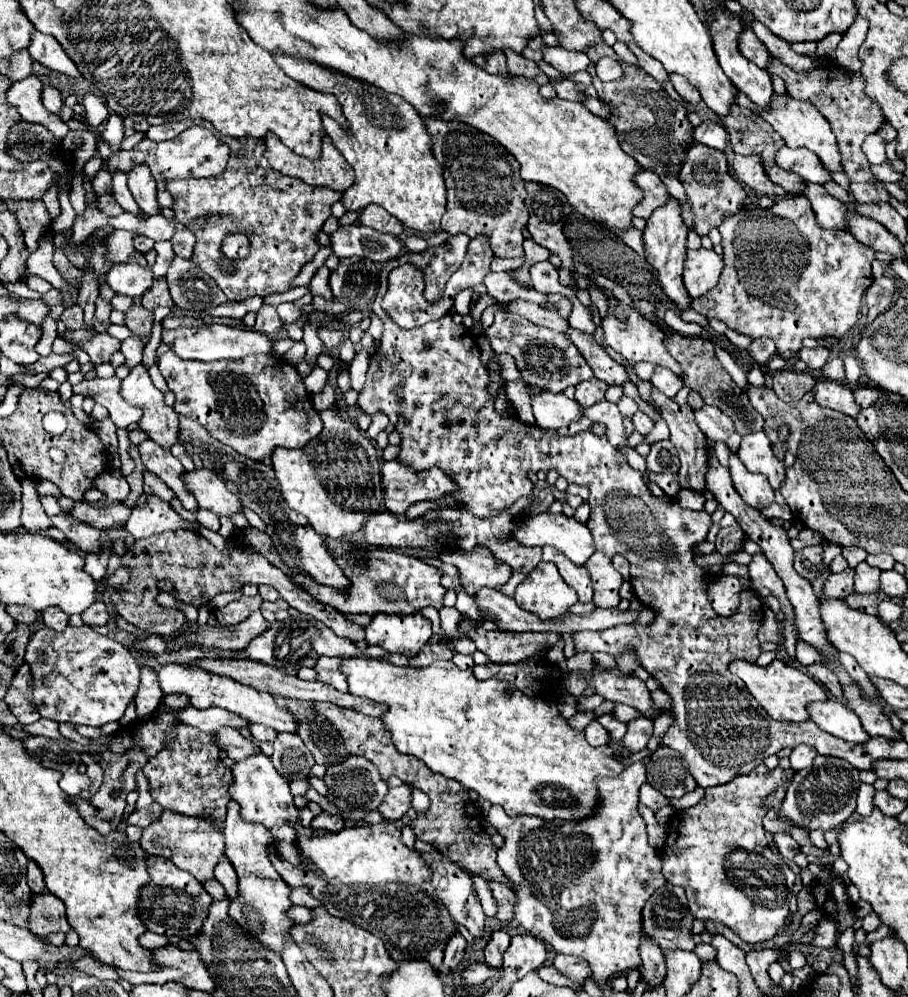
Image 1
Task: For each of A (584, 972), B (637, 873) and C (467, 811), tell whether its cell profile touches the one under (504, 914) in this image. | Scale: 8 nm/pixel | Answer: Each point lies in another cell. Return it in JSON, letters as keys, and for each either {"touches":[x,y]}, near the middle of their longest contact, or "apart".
{"A":"apart","B":{"touches":[515,902]},"C":{"touches":[500,883]}}

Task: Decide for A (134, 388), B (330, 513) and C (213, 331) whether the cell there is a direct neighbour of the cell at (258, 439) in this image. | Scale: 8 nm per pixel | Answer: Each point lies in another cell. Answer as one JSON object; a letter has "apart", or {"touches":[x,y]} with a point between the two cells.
{"A":{"touches":[174,411]},"B":{"touches":[296,448]},"C":{"touches":[217,360]}}

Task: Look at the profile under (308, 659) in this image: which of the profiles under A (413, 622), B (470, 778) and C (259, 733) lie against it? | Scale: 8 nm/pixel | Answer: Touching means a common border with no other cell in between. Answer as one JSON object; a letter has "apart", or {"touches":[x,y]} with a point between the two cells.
{"A":{"touches":[390,652]},"B":{"touches":[388,662]},"C":"apart"}

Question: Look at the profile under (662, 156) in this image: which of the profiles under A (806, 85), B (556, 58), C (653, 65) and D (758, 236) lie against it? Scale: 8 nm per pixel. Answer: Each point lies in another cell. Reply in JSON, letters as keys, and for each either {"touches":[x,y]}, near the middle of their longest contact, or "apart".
{"A":"apart","B":{"touches":[588,58]},"C":{"touches":[650,74]},"D":"apart"}

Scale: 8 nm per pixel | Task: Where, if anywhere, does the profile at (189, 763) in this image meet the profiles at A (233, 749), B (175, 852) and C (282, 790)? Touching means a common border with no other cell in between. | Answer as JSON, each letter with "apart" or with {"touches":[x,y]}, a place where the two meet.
{"A":{"touches":[216,743]},"B":{"touches":[196,818]},"C":{"touches":[230,785]}}

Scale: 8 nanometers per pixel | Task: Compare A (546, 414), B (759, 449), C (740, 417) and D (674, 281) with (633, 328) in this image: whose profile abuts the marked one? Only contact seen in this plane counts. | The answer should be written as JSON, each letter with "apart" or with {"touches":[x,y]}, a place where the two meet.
{"A":"apart","B":"apart","C":{"touches":[673,356]},"D":"apart"}

